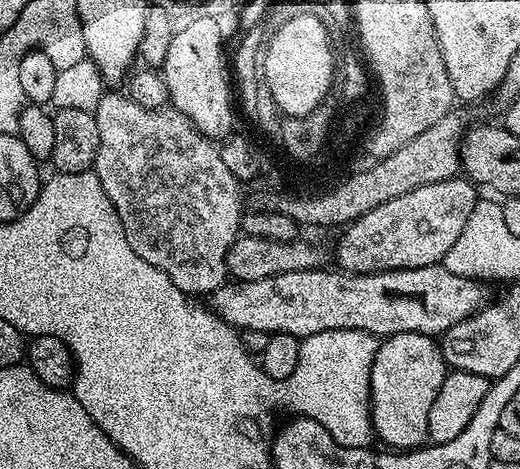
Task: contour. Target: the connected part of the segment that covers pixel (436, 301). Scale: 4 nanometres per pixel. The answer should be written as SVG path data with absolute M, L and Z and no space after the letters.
M443 263L389 272L324 271L319 267L278 274L258 282L225 282L217 292L211 293L210 307L237 330L262 330L269 334L285 332L301 338L326 330L362 330L377 338L417 332L436 338L448 332L450 326L458 326L458 322L479 312L486 303L484 288L480 285L483 283L479 279L454 274L446 270Z

